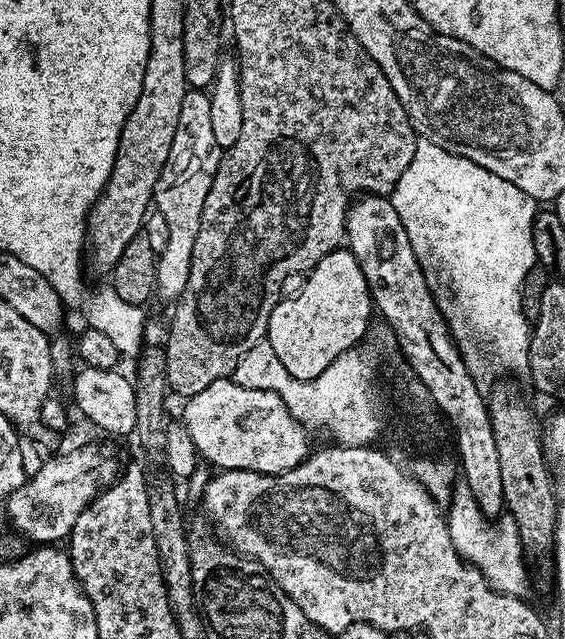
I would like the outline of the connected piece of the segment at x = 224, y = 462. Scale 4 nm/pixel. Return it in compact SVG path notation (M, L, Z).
M229 377L216 379L216 383L208 383L204 391L189 398L182 409L181 424L185 425L188 435L192 435L192 443L196 443L199 458L203 462L211 461L215 470L243 469L257 473L283 473L294 469L301 461L305 461L312 452L311 434L305 425L299 423L288 411L284 399L276 395L276 391L264 391L244 387Z

